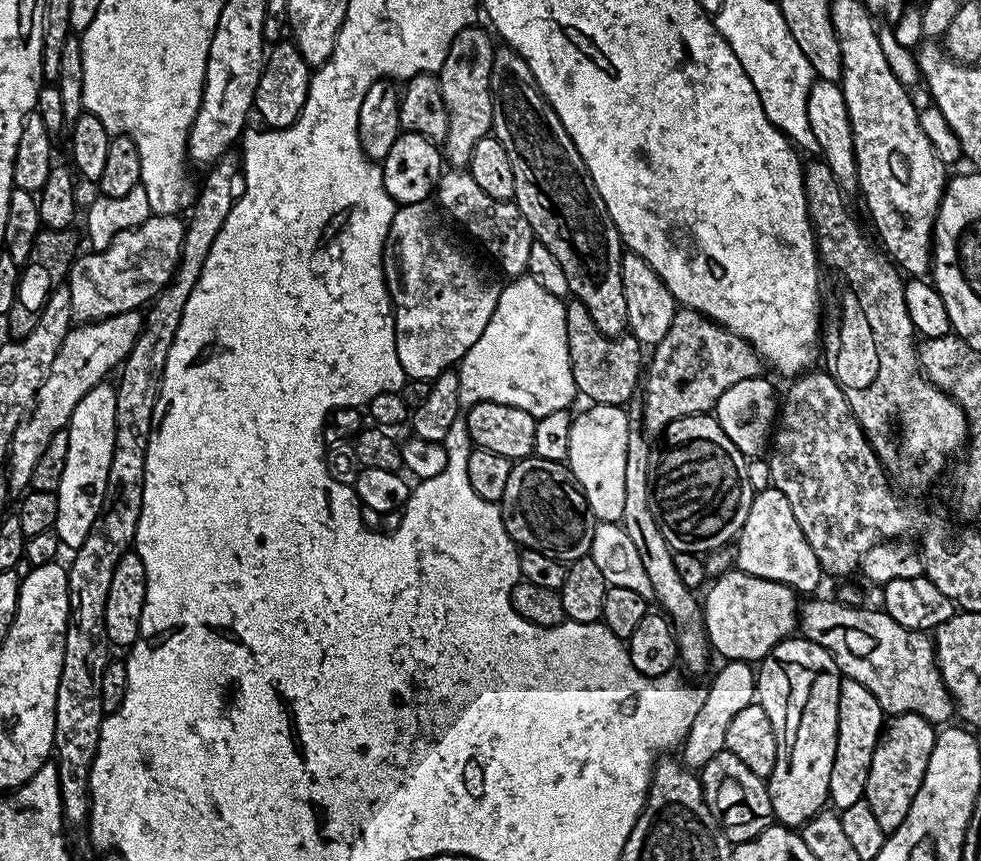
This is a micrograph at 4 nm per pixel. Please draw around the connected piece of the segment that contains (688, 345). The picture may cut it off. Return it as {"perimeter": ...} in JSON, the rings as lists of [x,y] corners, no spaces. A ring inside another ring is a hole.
{"perimeter":[[[681,307],[676,313],[674,322],[670,326],[670,330],[666,330],[666,338],[662,338],[662,342],[658,342],[652,349],[652,361],[647,361],[646,375],[642,380],[642,396],[644,392],[644,400],[642,399],[642,419],[644,421],[644,431],[648,434],[659,434],[664,431],[664,427],[670,422],[674,422],[680,416],[698,416],[708,414],[713,411],[718,402],[718,398],[722,398],[722,394],[726,394],[726,390],[730,386],[734,386],[734,382],[746,382],[746,378],[754,378],[761,375],[762,361],[752,345],[746,343],[738,334],[731,332],[729,328],[724,328],[721,324],[716,324],[708,319],[703,312],[695,312],[692,308]]]}

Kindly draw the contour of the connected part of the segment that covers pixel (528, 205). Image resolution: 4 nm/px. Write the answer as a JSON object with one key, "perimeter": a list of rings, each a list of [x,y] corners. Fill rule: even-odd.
{"perimeter":[[[500,46],[493,51],[490,66],[490,90],[492,91],[492,130],[491,135],[506,146],[506,154],[510,154],[510,170],[514,170],[514,202],[518,210],[530,222],[532,235],[554,258],[558,258],[558,266],[562,266],[562,274],[566,274],[569,293],[590,310],[590,318],[594,318],[594,326],[607,336],[623,336],[628,332],[626,318],[626,294],[622,290],[622,274],[620,273],[620,257],[622,245],[620,231],[614,226],[586,166],[582,162],[582,154],[570,142],[570,134],[566,134],[566,126],[554,114],[548,105],[548,99],[536,87],[534,74],[530,74],[530,66],[514,49]]]}

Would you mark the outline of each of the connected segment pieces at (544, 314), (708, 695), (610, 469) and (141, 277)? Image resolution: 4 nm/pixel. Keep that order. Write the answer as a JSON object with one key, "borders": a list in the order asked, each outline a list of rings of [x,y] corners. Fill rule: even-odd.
{"borders":[[[[527,274],[509,279],[507,283],[501,287],[498,306],[490,322],[486,322],[482,338],[470,346],[458,365],[461,405],[498,402],[518,406],[537,418],[571,409],[572,399],[577,399],[578,393],[570,370],[570,350],[566,342],[565,301],[554,294],[546,294],[546,290],[542,290],[542,286],[538,286],[538,282]]],[[[730,660],[721,665],[712,680],[712,685],[707,685],[702,710],[698,710],[698,718],[694,718],[688,737],[682,745],[682,763],[686,768],[702,769],[706,762],[710,762],[710,758],[714,758],[714,754],[725,751],[726,730],[729,729],[730,722],[745,706],[750,706],[756,700],[757,673],[753,665],[746,660]]],[[[592,404],[585,412],[576,412],[570,426],[570,450],[566,461],[580,493],[586,498],[593,516],[602,523],[617,523],[626,502],[626,438],[628,414],[619,404]]],[[[152,215],[142,226],[134,226],[130,230],[122,230],[106,250],[94,252],[85,251],[86,254],[77,255],[72,261],[72,267],[67,269],[66,287],[70,290],[70,306],[73,317],[80,322],[93,320],[105,320],[114,314],[134,312],[143,309],[145,305],[154,299],[176,272],[176,266],[180,263],[182,254],[182,242],[184,241],[185,221],[179,215],[157,216]]]]}

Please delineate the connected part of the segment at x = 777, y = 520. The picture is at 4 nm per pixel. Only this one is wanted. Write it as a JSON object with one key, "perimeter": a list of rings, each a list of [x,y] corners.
{"perimeter":[[[774,487],[753,495],[750,514],[746,514],[746,522],[734,541],[734,564],[739,571],[754,574],[754,578],[782,582],[797,594],[815,593],[812,591],[822,579],[818,558],[814,558],[810,542],[806,542],[806,534],[802,534],[802,526],[798,526],[798,518],[794,518],[786,494]]]}

